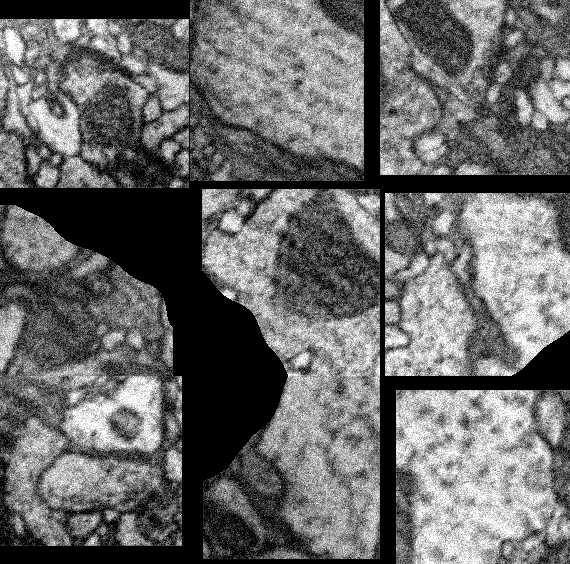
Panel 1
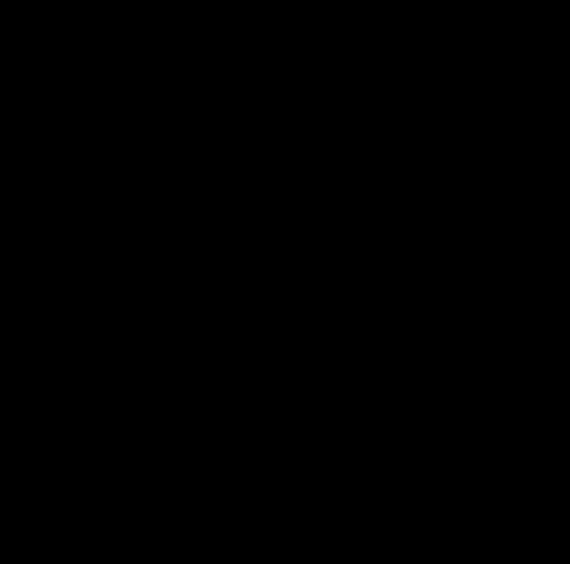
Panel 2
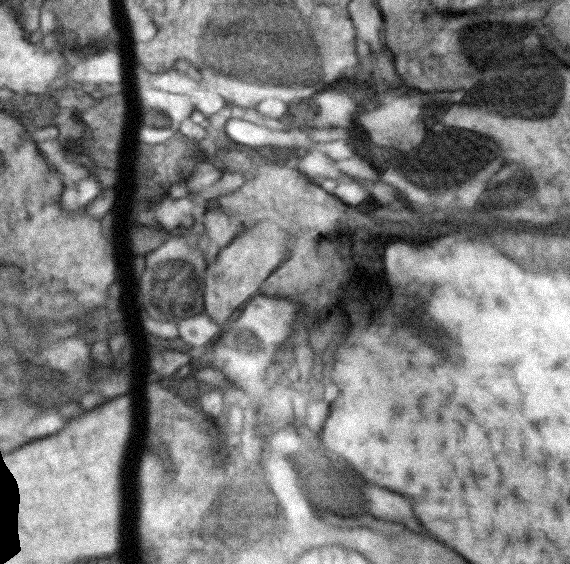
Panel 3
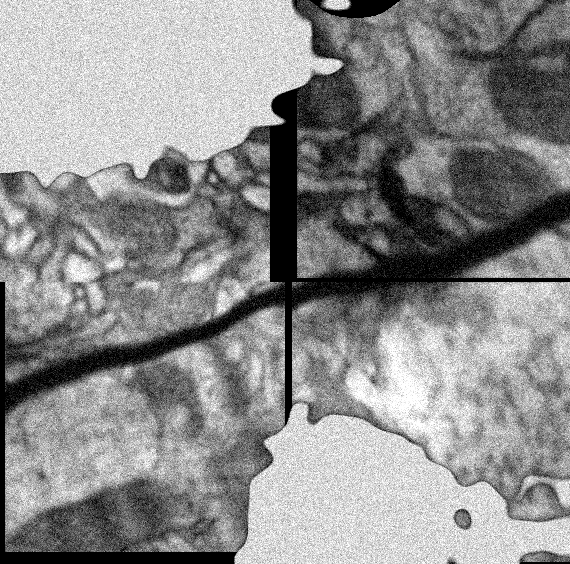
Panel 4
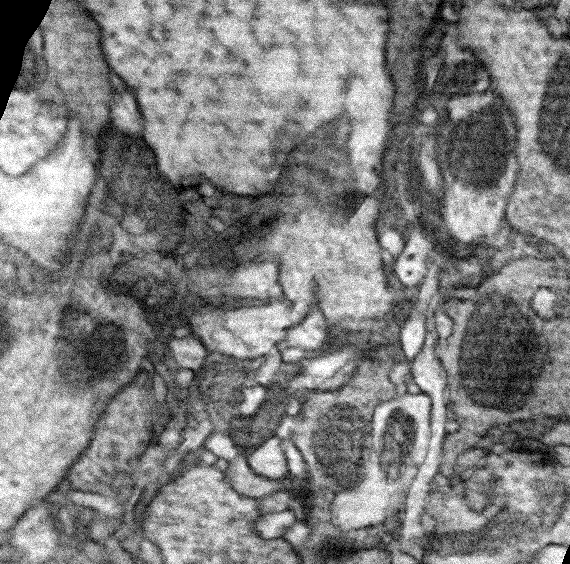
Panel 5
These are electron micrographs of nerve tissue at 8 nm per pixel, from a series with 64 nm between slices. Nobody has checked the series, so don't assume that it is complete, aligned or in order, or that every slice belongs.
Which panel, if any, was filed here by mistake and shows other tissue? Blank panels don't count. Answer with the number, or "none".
none

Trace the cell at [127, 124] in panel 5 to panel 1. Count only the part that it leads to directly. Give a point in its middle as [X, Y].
[550, 410]

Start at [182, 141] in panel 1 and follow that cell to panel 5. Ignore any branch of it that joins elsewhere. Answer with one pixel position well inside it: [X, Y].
[278, 501]

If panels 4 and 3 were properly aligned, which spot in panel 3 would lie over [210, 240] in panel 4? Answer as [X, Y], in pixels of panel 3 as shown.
[192, 176]

